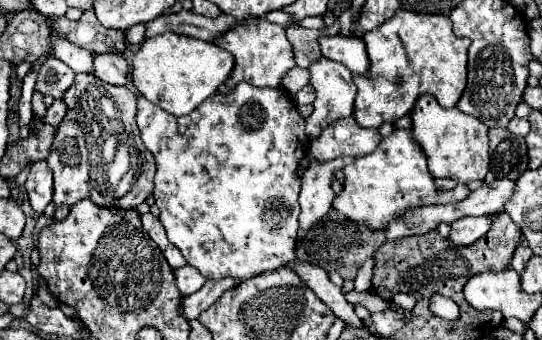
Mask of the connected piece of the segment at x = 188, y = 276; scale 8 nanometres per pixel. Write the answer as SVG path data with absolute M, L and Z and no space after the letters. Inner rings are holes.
M184 265L180 269L174 269L174 275L176 275L176 285L180 289L180 293L186 297L186 295L192 295L196 293L202 285L204 285L204 277L198 269L192 269L190 265Z

